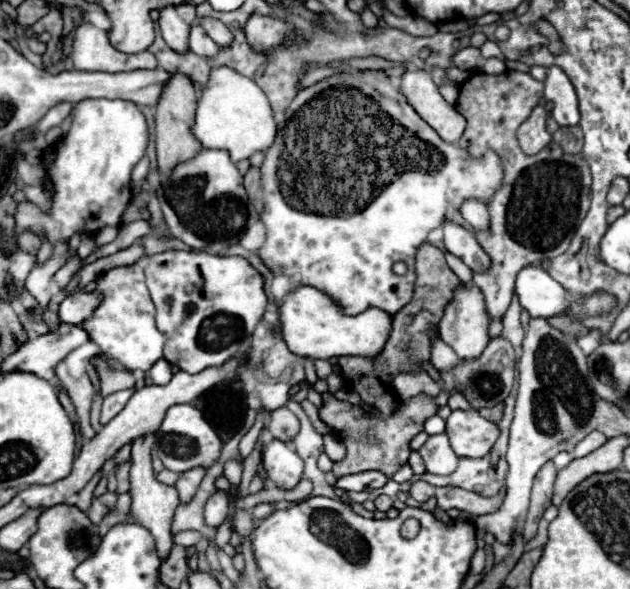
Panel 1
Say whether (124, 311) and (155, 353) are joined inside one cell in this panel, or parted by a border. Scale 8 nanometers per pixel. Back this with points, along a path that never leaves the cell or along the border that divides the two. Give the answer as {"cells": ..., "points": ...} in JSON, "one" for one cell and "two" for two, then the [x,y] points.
{"cells":"one","points":[[141,330]]}

